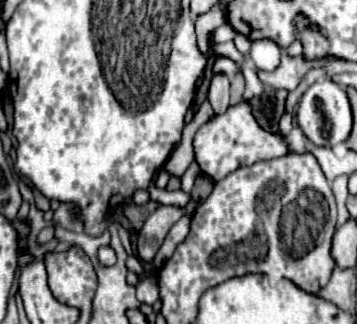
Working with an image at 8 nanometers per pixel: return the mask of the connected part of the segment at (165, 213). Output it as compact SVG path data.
M190 200L184 208L178 208L178 206L160 206L156 208L144 222L142 230L140 230L140 236L138 236L138 256L142 260L152 260L156 256L156 252L160 250L170 226L180 220L182 216L192 216L194 214L194 208L196 208L196 202Z

